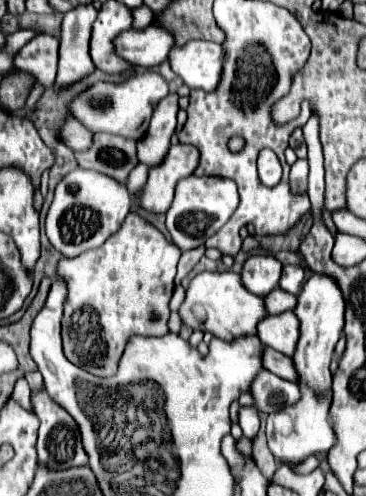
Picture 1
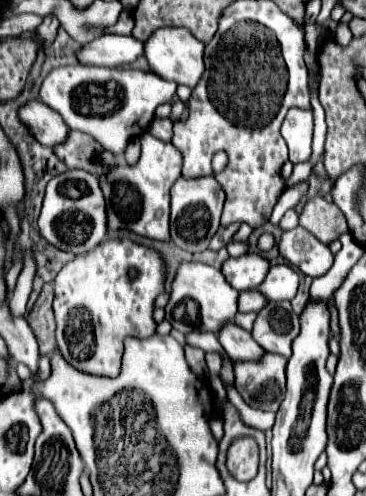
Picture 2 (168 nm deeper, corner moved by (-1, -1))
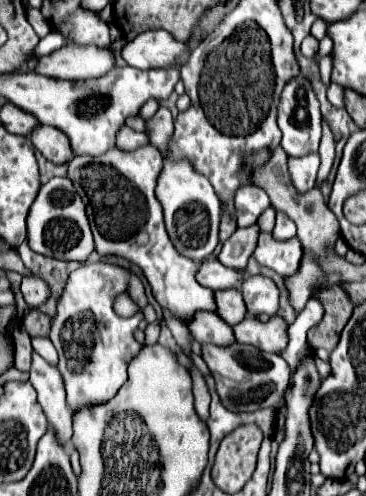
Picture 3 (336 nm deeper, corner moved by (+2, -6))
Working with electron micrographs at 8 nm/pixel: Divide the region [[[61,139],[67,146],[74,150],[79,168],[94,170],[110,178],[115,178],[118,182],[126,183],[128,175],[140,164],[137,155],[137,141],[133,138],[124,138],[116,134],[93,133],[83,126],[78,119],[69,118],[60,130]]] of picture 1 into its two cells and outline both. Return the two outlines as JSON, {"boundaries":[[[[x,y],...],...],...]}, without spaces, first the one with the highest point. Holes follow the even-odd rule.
{"boundaries":[[[[69,118],[60,130],[61,139],[67,146],[74,150],[74,153],[82,153],[90,149],[93,145],[95,133],[83,126],[78,119]]],[[[95,133],[89,150],[75,153],[79,168],[94,170],[118,182],[126,183],[128,175],[140,164],[137,141],[116,134]]]]}

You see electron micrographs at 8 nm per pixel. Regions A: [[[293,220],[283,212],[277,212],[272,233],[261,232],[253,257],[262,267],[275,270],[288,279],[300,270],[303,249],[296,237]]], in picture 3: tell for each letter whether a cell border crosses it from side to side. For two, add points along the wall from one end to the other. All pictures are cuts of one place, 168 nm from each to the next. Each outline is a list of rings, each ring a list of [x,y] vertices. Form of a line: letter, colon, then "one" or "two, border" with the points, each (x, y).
A: two, border (271, 233), (275, 239), (279, 240), (295, 236)

